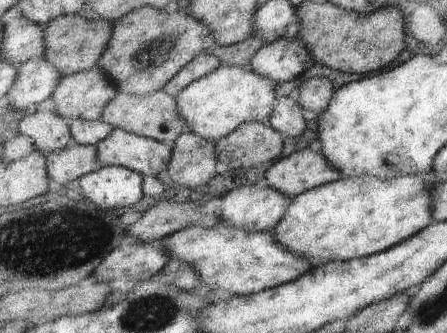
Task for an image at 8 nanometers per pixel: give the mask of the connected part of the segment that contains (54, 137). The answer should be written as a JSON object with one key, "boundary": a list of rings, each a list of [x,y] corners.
{"boundary":[[[53,111],[23,117],[19,122],[19,131],[32,138],[36,148],[45,155],[72,145],[70,126],[65,118]]]}

